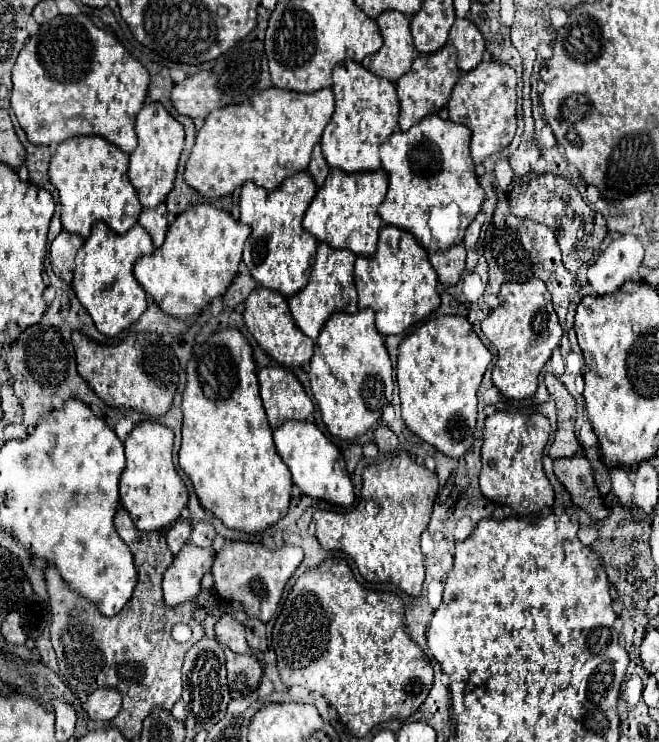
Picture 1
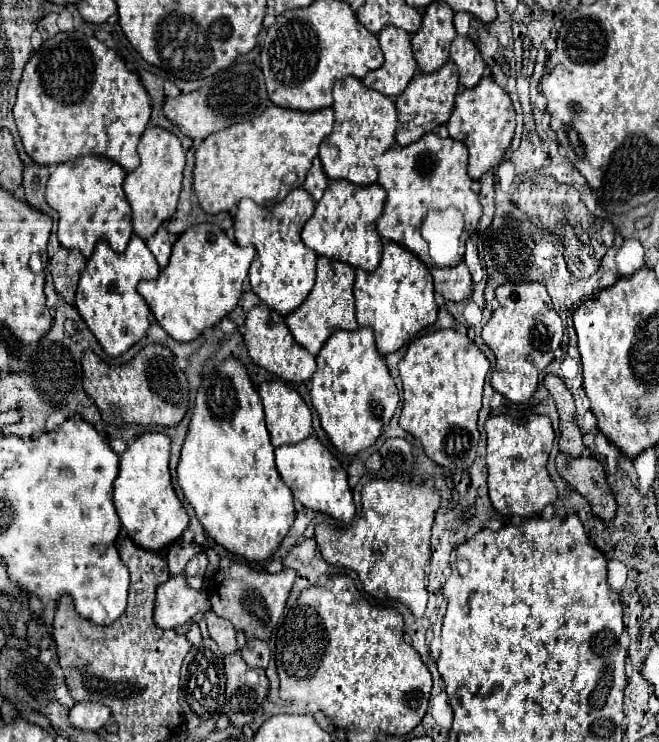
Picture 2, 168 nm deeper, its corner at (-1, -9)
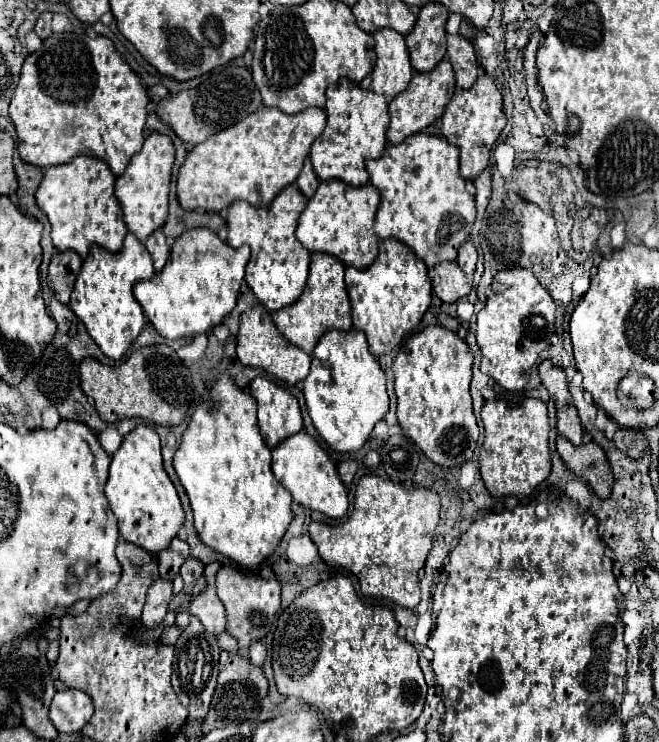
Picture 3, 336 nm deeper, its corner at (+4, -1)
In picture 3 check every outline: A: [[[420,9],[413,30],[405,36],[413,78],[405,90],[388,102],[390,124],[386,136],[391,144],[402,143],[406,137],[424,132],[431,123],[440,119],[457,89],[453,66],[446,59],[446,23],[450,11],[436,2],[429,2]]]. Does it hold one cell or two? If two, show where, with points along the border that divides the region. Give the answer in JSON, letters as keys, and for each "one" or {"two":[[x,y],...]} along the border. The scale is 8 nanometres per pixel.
{"A":{"two":[[445,58],[431,70],[414,72]]}}

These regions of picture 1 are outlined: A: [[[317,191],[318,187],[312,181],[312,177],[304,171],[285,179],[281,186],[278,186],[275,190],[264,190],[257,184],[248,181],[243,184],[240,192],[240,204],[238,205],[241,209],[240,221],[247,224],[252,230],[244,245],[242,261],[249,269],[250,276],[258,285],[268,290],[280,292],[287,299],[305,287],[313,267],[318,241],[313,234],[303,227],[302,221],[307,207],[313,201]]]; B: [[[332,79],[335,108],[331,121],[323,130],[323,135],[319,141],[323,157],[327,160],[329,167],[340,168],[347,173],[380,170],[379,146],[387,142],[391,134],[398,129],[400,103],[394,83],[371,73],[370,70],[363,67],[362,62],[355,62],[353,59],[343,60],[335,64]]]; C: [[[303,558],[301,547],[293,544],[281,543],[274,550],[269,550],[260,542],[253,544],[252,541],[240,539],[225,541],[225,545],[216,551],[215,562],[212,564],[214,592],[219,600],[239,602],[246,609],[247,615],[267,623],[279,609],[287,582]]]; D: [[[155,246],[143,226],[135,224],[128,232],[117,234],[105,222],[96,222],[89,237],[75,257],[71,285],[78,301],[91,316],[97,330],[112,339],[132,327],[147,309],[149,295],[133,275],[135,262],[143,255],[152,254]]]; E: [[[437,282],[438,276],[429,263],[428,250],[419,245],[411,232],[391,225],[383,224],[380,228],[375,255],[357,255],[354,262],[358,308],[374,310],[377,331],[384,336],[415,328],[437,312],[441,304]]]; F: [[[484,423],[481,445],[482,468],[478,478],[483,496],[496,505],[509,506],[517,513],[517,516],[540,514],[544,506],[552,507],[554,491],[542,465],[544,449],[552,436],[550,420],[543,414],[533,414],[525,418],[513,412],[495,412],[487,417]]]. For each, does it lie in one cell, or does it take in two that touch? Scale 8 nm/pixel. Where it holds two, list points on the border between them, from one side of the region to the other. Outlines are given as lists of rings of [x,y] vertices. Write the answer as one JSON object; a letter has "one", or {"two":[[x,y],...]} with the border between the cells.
{"A":"one","B":"one","C":"one","D":"one","E":"one","F":"one"}

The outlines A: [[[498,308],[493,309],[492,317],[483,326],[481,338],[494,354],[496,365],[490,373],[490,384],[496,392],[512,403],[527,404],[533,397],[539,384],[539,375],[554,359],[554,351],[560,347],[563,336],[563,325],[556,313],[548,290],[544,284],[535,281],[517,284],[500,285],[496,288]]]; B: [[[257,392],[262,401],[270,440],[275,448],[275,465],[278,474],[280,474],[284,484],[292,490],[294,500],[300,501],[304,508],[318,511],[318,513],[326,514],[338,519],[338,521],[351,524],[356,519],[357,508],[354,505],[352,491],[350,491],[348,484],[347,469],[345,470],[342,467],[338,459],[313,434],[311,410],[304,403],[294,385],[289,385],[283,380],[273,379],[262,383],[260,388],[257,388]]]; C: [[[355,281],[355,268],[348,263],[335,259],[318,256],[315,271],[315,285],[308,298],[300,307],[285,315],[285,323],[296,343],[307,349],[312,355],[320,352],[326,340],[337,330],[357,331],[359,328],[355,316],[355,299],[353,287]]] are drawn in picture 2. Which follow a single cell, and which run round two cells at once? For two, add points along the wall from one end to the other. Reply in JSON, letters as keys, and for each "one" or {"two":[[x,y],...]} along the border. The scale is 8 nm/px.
{"A":"one","B":{"two":[[312,434],[300,442],[284,444],[275,448]]},"C":"one"}

